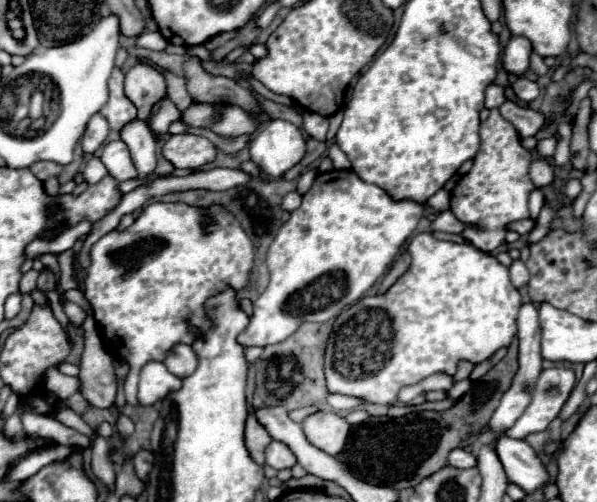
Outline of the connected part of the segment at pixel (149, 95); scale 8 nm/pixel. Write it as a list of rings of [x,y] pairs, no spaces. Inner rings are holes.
[[[138,60],[126,72],[124,90],[126,90],[126,96],[136,104],[138,118],[146,120],[152,106],[166,96],[164,74],[152,64],[148,64],[146,60]]]

